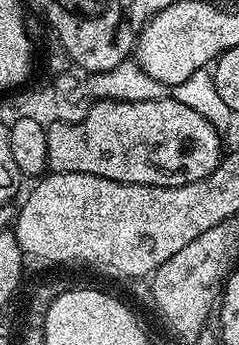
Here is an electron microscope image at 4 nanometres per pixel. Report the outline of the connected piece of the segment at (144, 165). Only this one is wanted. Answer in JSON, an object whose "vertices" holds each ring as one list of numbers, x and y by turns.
{"vertices":[[174,95,144,102,93,100,88,114,80,122,56,122,47,126,47,131,46,159,53,173,98,175,102,179,131,185,186,187,186,183,198,183,198,179,206,179,206,175,213,173,222,160,221,130,198,115,194,107,178,103]]}

